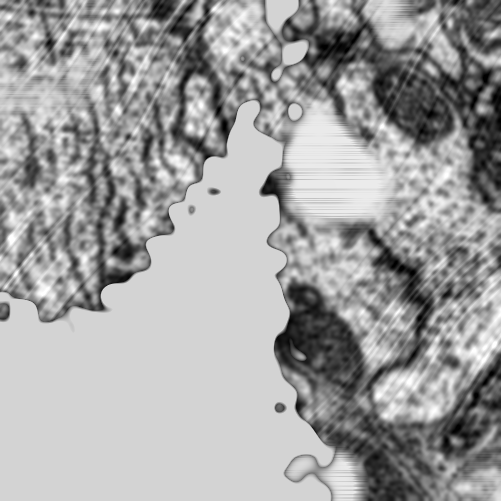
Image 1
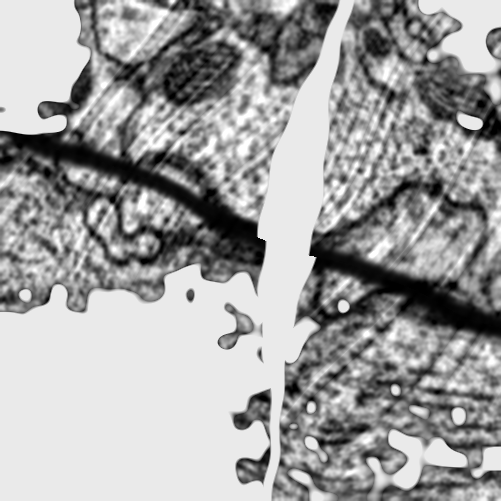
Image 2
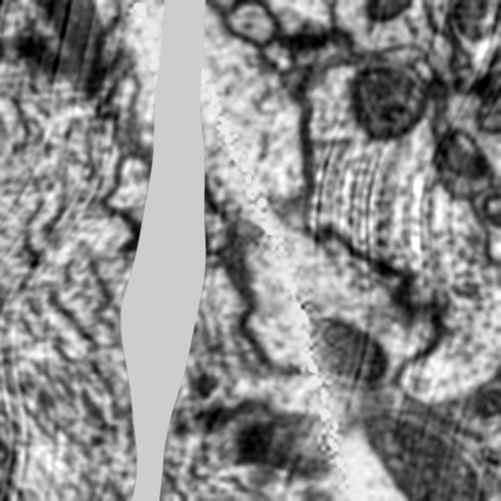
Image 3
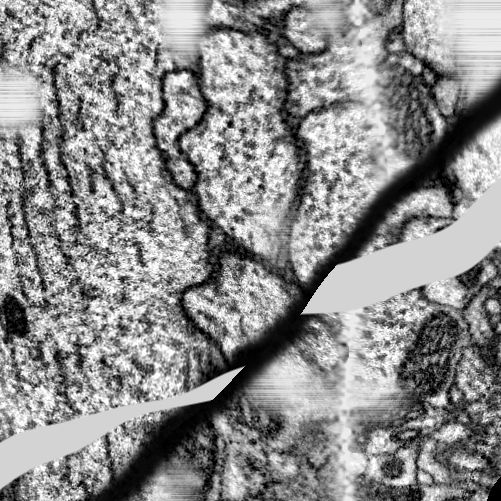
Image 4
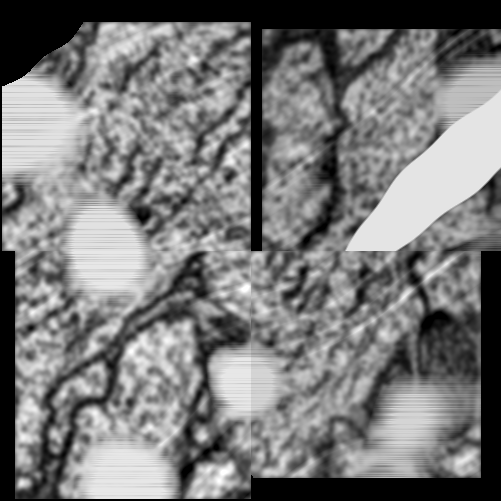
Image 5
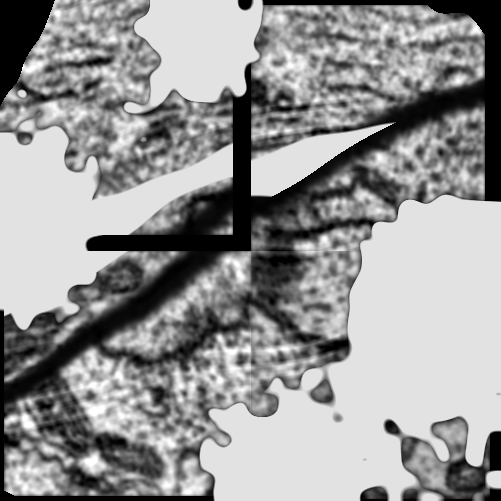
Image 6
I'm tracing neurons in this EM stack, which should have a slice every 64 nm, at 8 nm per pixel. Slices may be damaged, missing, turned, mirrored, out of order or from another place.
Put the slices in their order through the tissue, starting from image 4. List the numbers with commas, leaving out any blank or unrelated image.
4, 2, 5, 6, 1, 3

